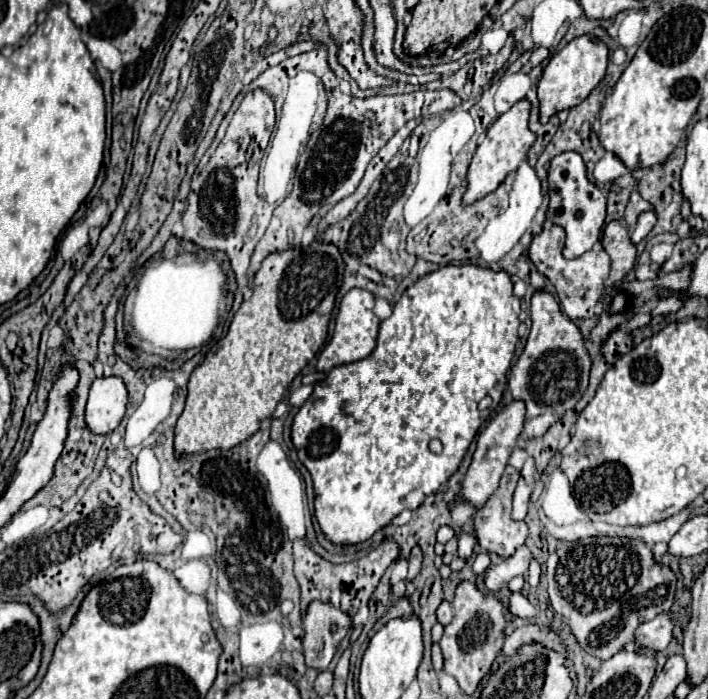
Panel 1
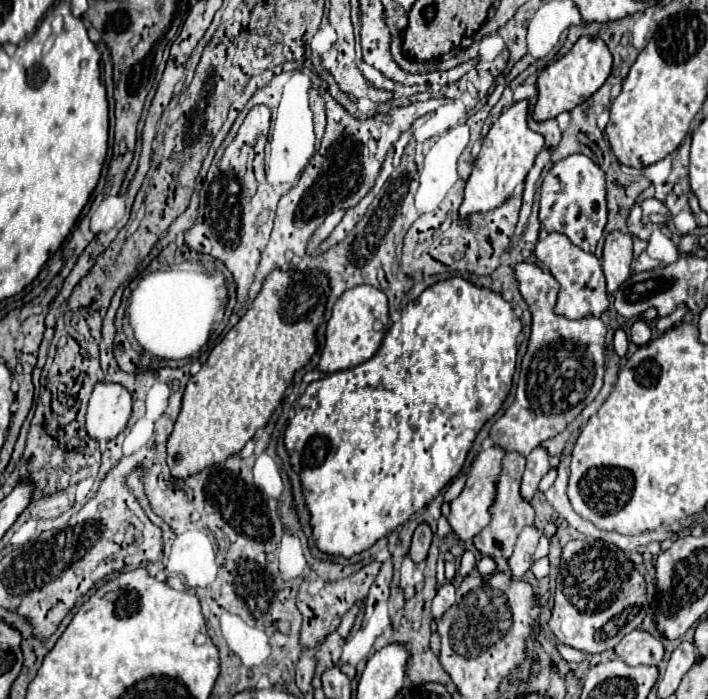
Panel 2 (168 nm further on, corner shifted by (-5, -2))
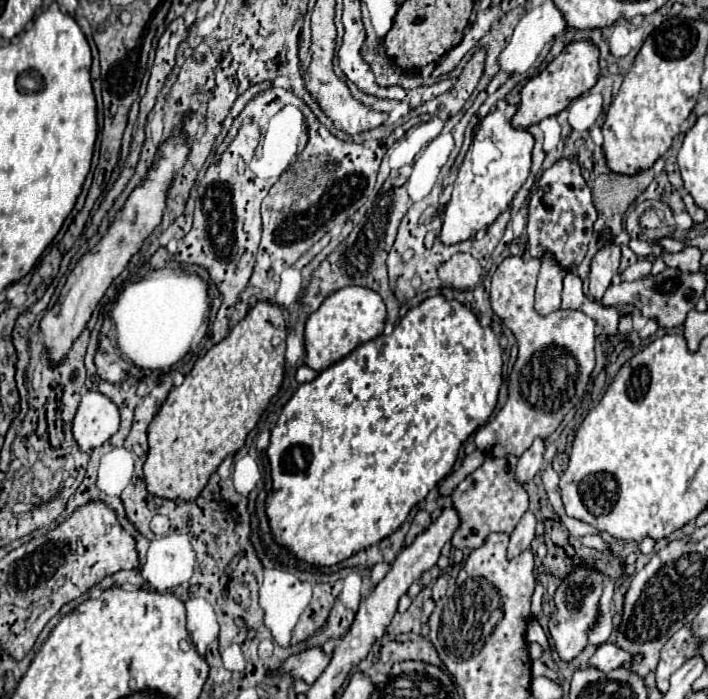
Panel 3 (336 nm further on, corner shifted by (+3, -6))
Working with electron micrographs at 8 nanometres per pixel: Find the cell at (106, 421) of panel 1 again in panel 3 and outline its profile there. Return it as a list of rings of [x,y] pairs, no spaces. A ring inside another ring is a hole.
[[[86,392],[72,420],[72,434],[82,452],[102,446],[120,426],[120,412],[100,392]]]

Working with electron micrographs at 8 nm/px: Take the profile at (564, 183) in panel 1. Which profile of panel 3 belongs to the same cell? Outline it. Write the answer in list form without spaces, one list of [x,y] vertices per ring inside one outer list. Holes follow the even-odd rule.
[[[562,158],[542,174],[536,192],[530,196],[526,250],[536,258],[542,258],[546,252],[550,252],[562,268],[578,266],[584,260],[588,242],[594,236],[594,222],[596,208],[592,204],[590,188],[582,178],[580,166],[576,162]]]

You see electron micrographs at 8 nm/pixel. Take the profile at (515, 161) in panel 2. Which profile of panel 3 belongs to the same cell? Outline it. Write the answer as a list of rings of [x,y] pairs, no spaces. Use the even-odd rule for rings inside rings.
[[[508,106],[506,110],[494,110],[484,116],[476,126],[472,146],[464,156],[458,178],[454,180],[452,196],[442,214],[442,230],[438,238],[444,244],[464,242],[490,226],[510,206],[512,198],[526,182],[530,174],[534,138],[528,130],[512,128],[510,120],[514,112],[516,106]]]

